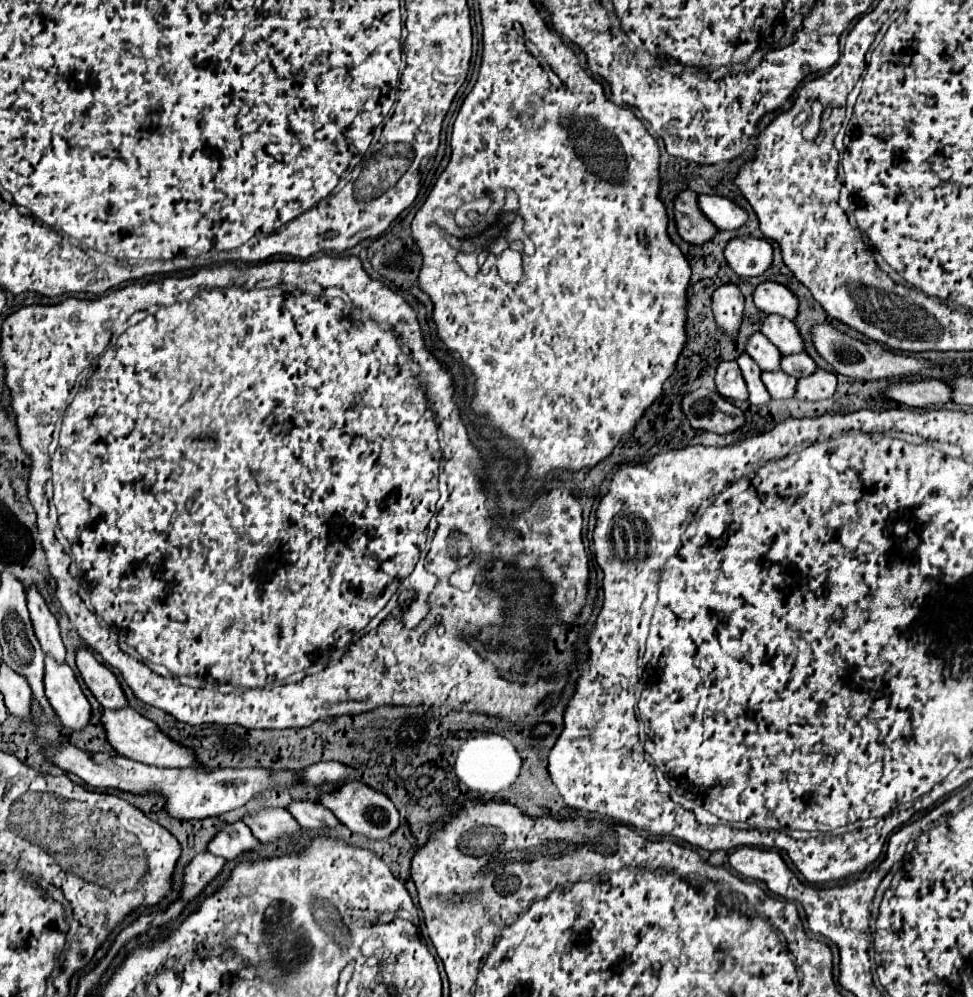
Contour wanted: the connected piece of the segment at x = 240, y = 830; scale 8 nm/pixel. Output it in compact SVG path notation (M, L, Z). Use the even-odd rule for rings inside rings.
M234 822L228 824L224 832L218 832L214 836L214 840L208 844L208 852L212 852L214 856L222 856L226 860L236 860L260 846L262 842L250 832L250 828L244 822Z

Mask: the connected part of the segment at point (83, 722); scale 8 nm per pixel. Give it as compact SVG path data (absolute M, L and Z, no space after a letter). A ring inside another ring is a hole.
M46 658L44 688L54 712L66 728L80 732L88 726L92 708L68 664L56 664L56 660Z

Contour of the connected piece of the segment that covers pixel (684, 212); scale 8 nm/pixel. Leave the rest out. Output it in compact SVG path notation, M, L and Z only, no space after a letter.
M684 190L674 200L674 218L678 230L686 242L704 244L716 234L716 226L702 214L698 206L698 194L692 190Z

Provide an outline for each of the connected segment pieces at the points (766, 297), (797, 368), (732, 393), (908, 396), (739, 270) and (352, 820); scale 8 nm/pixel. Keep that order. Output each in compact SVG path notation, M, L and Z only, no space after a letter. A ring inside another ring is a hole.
M762 282L754 290L754 304L764 314L780 314L788 320L796 320L798 316L798 296L784 284L778 282Z
M796 354L796 356L784 356L782 360L782 370L796 380L810 376L816 370L816 362L808 354Z
M722 362L716 370L716 386L724 398L748 400L748 386L736 362Z
M934 378L912 384L894 384L884 394L900 404L916 406L916 408L952 402L952 388L942 380L934 380Z
M738 236L732 238L732 242L728 242L724 256L736 274L744 278L754 278L762 276L772 266L774 248L764 238Z
M348 780L348 784L340 786L338 790L334 790L332 794L324 794L322 796L322 806L326 806L344 826L348 826L352 832L358 832L370 840L384 840L388 836L392 836L398 826L400 826L400 816L396 806L388 800L388 796L384 796L382 792L366 786L360 780Z

